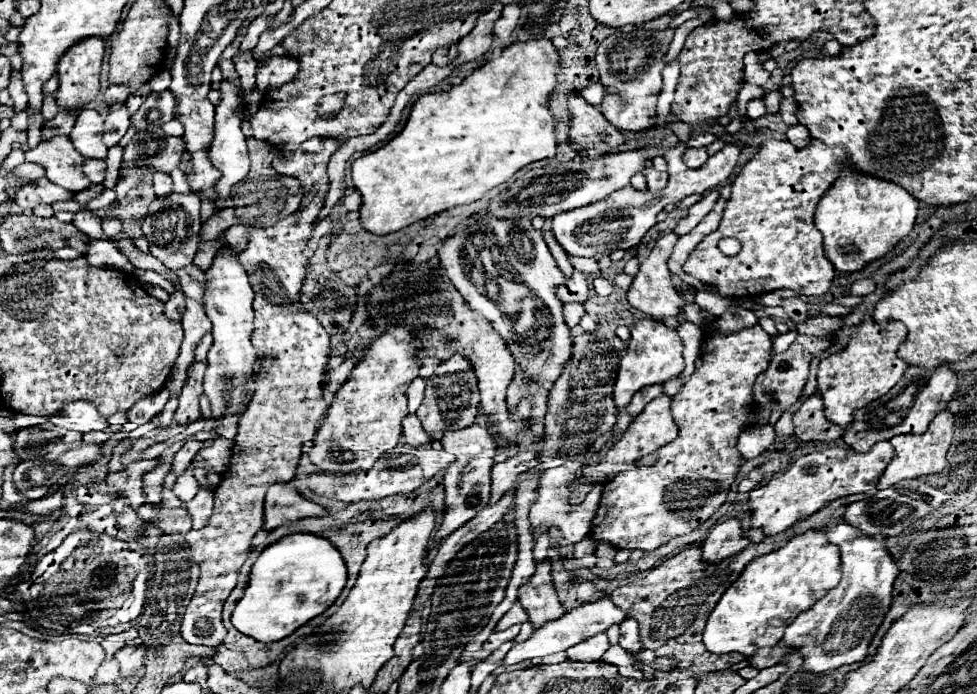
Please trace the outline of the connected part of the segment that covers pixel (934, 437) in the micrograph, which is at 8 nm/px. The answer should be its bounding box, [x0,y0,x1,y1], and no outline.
[877,410,953,490]

